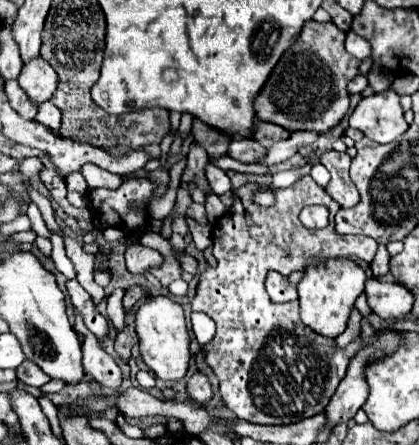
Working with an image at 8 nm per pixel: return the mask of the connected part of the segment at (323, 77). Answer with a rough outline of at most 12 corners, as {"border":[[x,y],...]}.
{"border":[[308,21],[256,99],[258,119],[324,133],[360,61]]}

